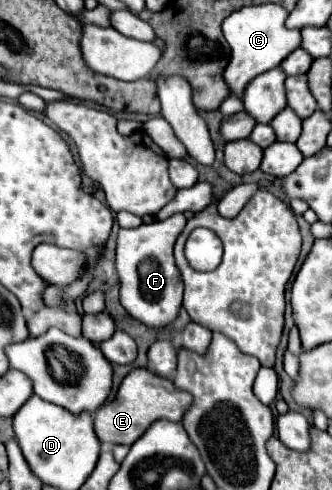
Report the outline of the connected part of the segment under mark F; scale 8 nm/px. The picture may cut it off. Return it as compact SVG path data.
M173 215L165 221L143 223L135 229L119 229L117 239L117 273L121 281L119 301L123 309L145 323L147 327L165 327L171 323L181 309L183 281L173 259L173 245L183 231L185 215Z

